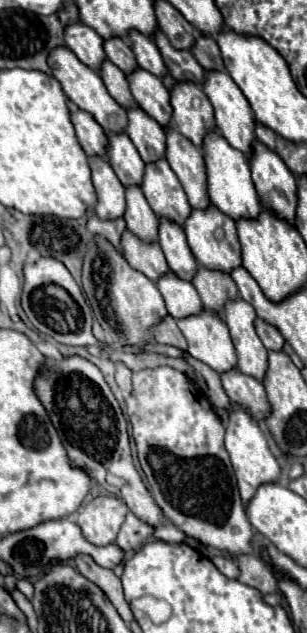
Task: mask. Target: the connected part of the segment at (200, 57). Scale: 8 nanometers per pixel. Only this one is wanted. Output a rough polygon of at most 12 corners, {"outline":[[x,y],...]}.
{"outline":[[199,34],[191,46],[205,70],[223,70],[213,36]]}

